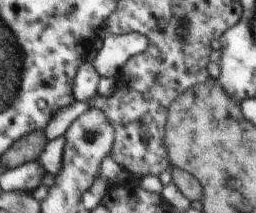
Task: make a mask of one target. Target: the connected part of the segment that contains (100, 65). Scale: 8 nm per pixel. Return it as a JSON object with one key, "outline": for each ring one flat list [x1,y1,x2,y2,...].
{"outline":[[107,20,103,21,101,27,105,30,104,43,92,61,93,67,101,76,117,77,129,58,147,48,148,38,139,33,113,34,108,29]]}

